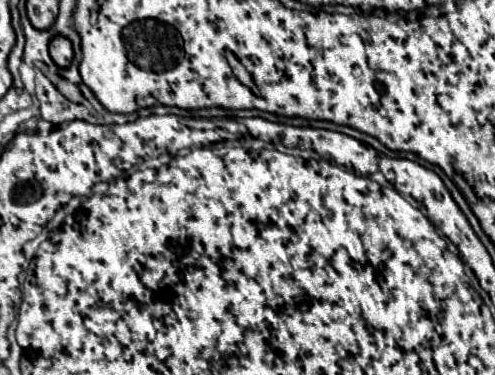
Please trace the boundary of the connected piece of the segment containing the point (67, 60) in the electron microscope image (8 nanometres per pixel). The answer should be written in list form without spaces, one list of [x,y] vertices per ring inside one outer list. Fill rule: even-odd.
[[[55,34],[53,40],[49,42],[49,54],[55,60],[57,66],[67,68],[71,64],[73,58],[73,48],[71,48],[71,40],[65,38],[63,34]]]

